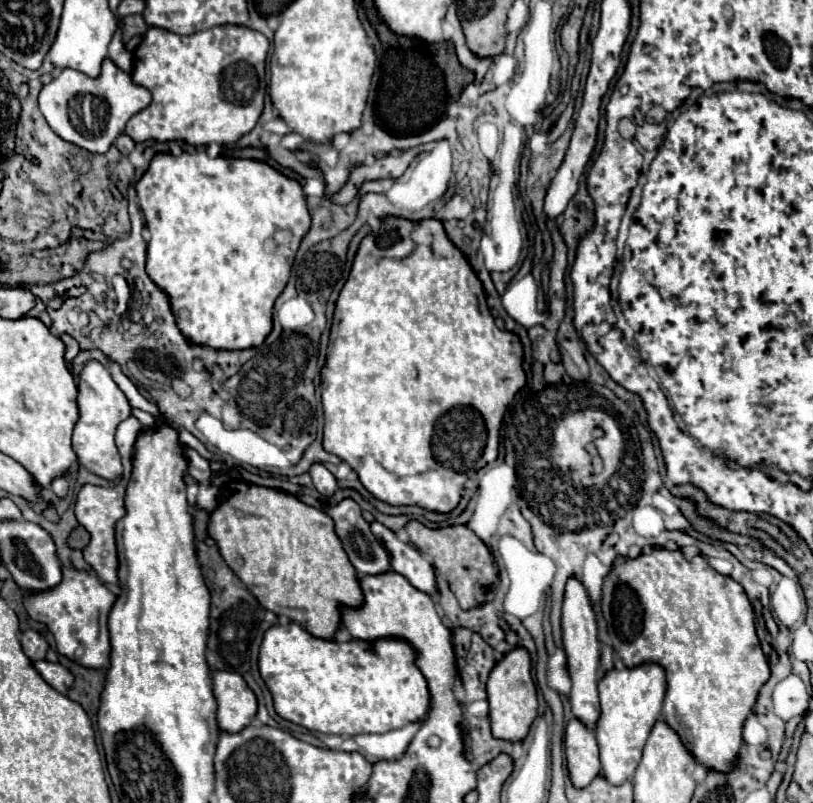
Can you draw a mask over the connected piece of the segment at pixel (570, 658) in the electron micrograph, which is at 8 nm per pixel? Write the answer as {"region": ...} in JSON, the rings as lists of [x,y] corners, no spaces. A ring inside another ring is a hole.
{"region":[[[571,577],[567,581],[561,627],[563,627],[563,649],[567,655],[567,669],[569,669],[569,677],[573,681],[573,687],[571,687],[569,694],[573,717],[579,719],[583,725],[587,725],[587,729],[595,731],[595,721],[599,719],[599,697],[597,697],[599,639],[597,639],[595,611],[593,611],[591,601],[585,593],[585,587],[575,577]]]}

